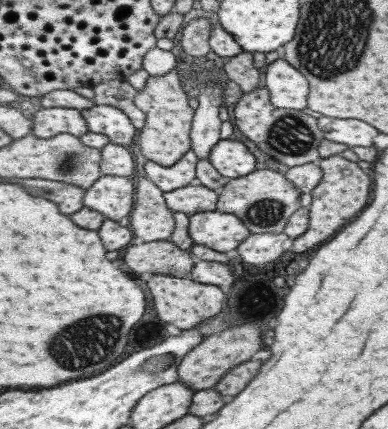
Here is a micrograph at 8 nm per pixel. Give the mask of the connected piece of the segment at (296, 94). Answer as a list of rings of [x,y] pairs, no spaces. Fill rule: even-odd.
[[[283,58],[266,65],[263,86],[268,92],[269,102],[278,109],[305,108],[307,80],[303,76]]]

